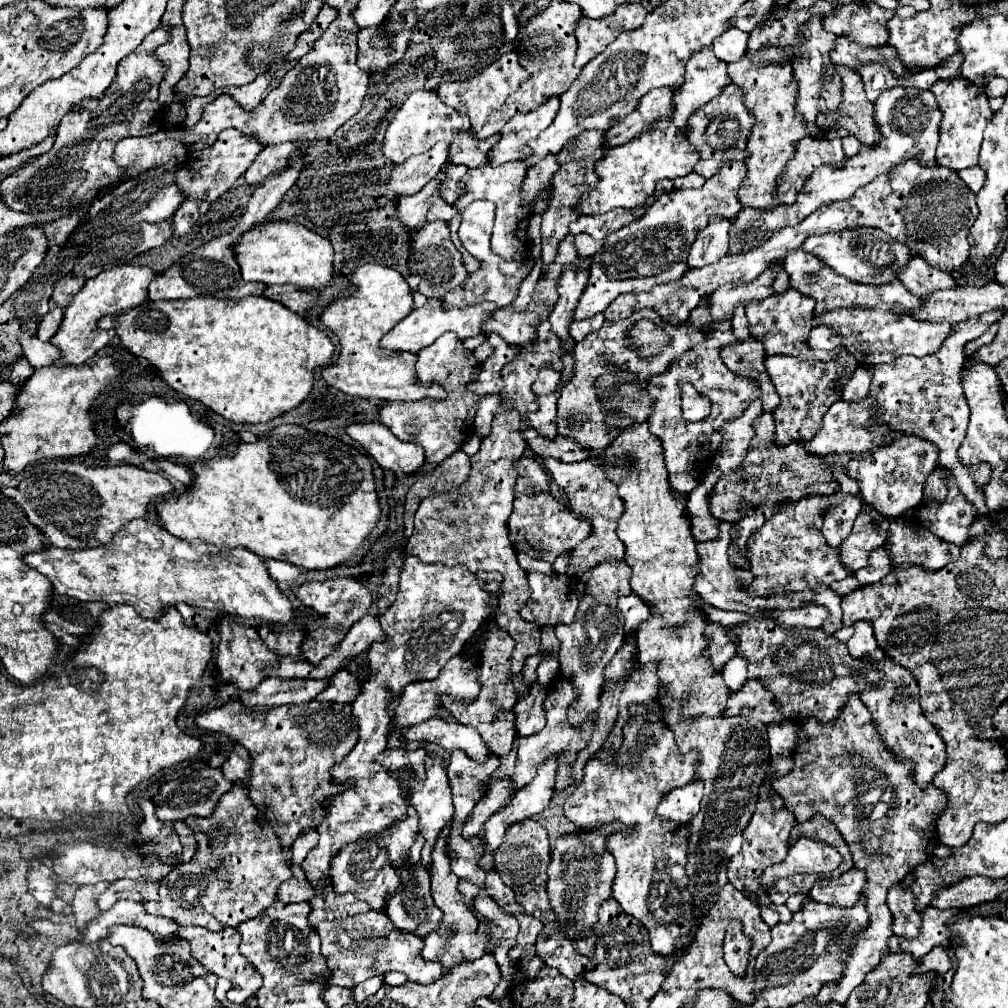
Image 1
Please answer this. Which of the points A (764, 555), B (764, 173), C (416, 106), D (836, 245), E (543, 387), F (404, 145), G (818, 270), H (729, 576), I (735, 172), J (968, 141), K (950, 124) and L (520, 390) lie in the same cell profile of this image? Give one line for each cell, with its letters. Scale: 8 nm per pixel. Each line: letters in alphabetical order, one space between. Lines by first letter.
A
B
C F
D
E
G
H
I
J K
L

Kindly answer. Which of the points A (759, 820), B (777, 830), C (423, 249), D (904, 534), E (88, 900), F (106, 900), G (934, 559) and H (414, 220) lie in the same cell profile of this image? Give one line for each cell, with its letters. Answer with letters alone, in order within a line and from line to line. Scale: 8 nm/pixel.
A B
C
D G
E
F
H

